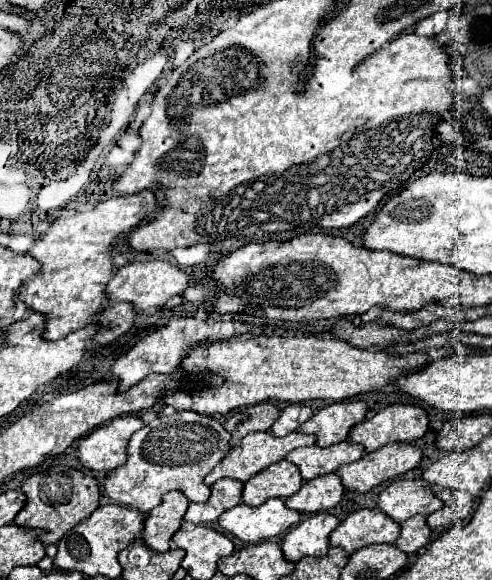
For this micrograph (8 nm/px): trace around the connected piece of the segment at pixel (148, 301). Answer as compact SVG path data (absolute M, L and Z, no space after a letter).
M147 261L147 263L129 263L115 271L113 279L105 287L109 301L127 301L135 311L155 311L165 301L181 295L189 287L189 275L165 261Z

